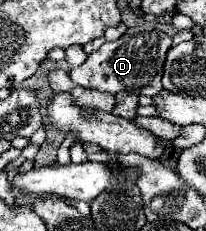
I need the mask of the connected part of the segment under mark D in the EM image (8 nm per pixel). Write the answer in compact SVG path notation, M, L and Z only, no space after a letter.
M142 23L126 29L126 33L112 43L104 43L98 51L88 55L88 59L80 67L72 67L70 79L76 85L92 87L108 93L128 91L136 95L156 95L162 87L164 73L164 57L172 47L172 37L164 33L164 29L156 23Z

